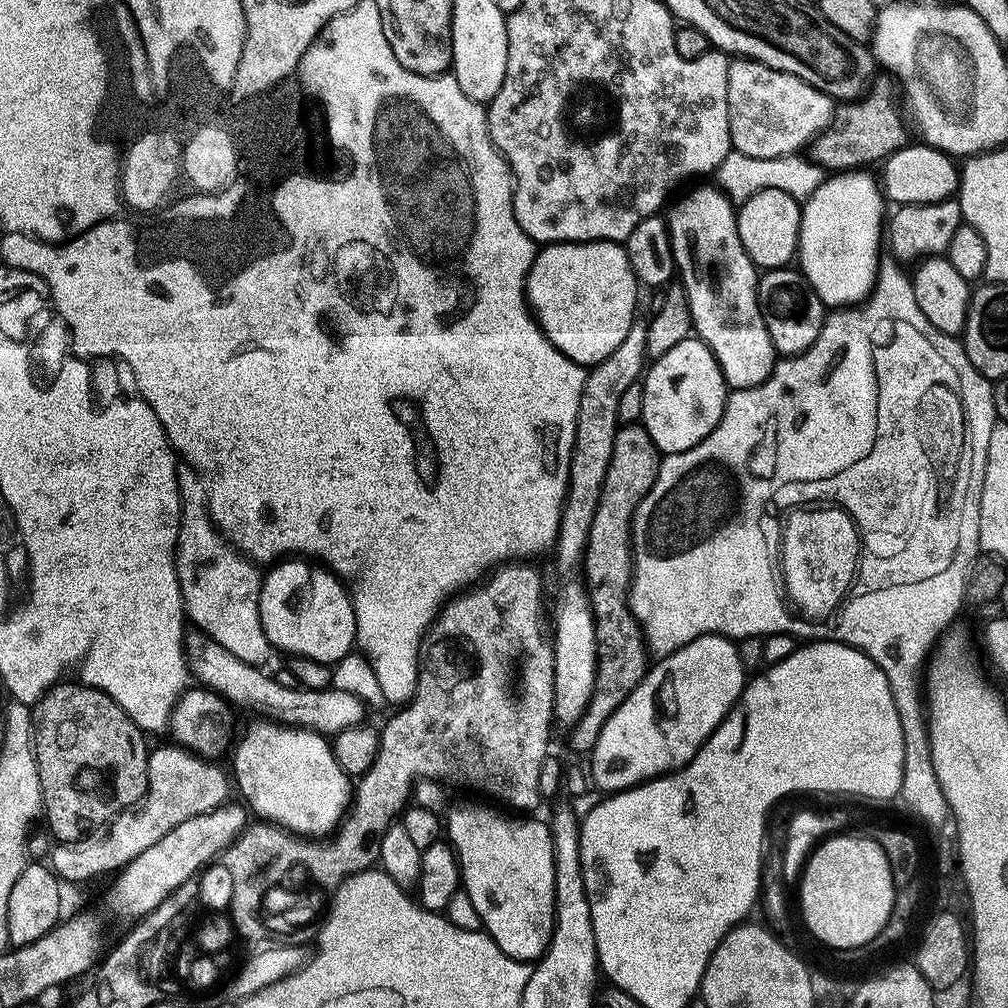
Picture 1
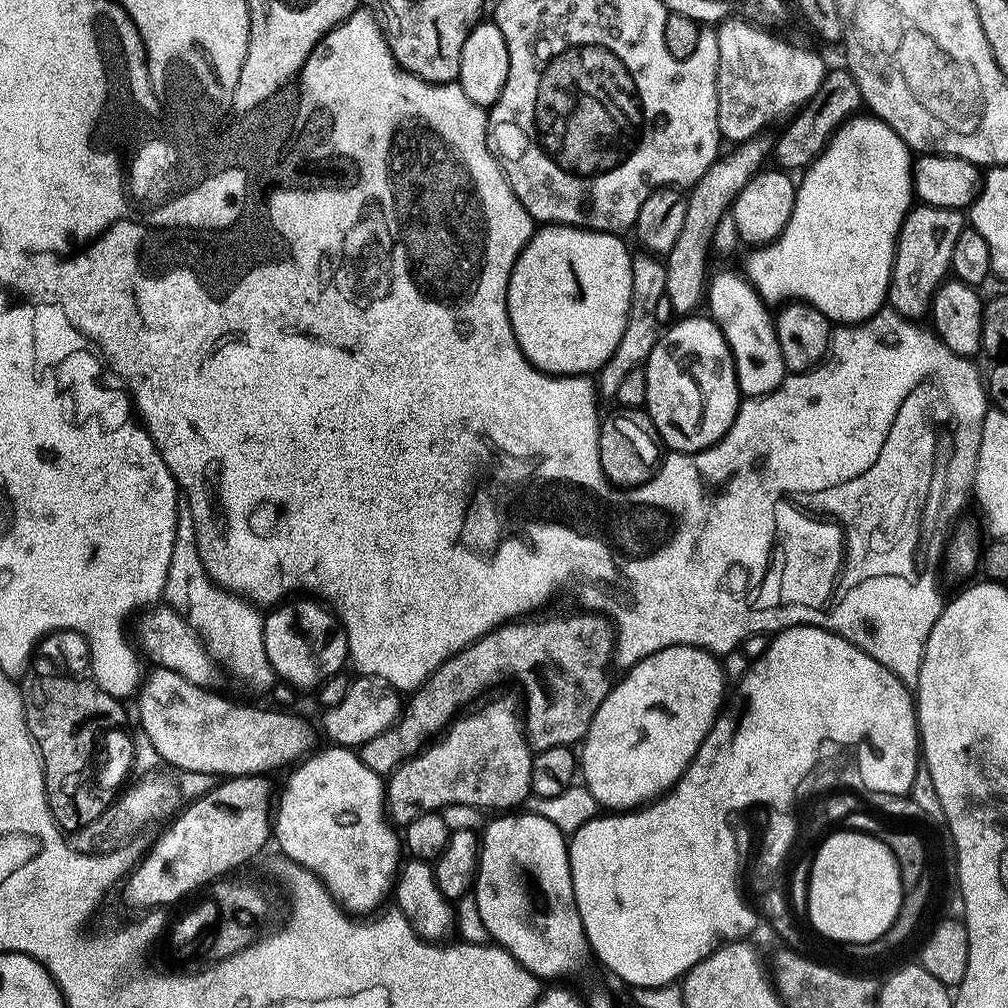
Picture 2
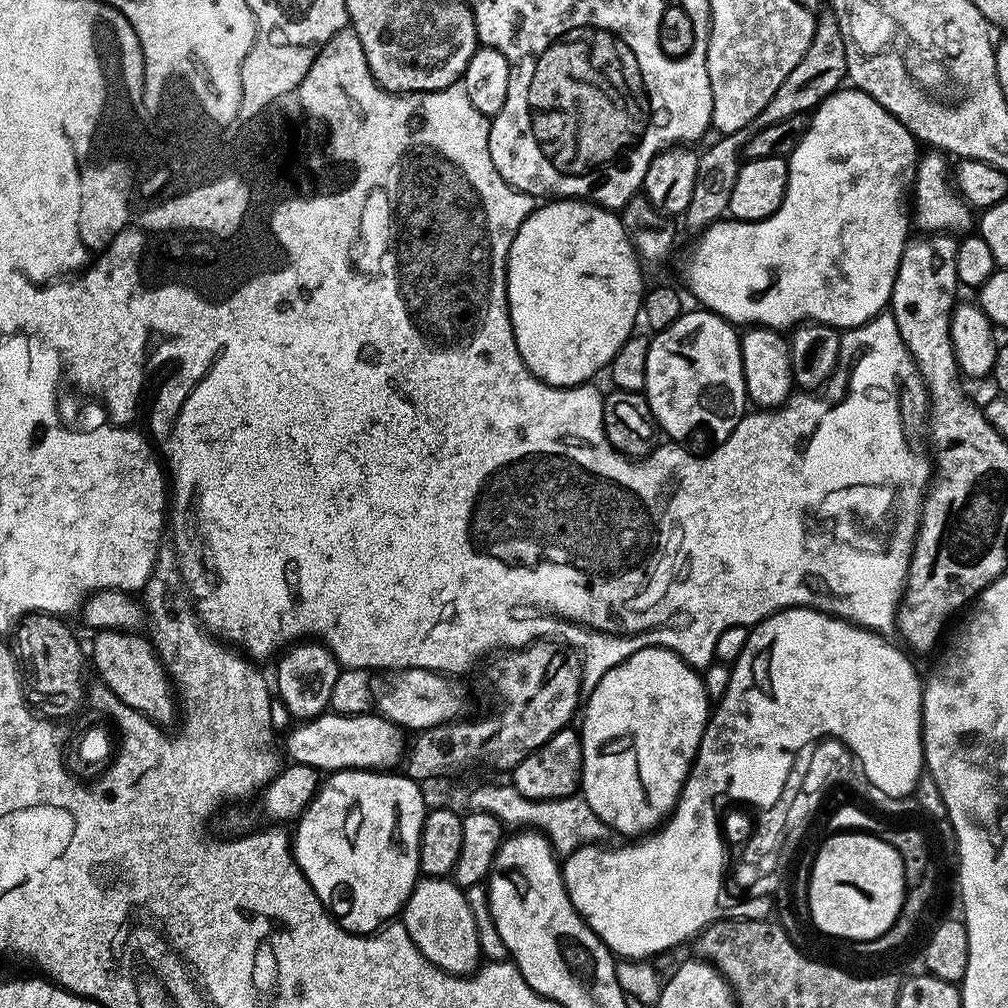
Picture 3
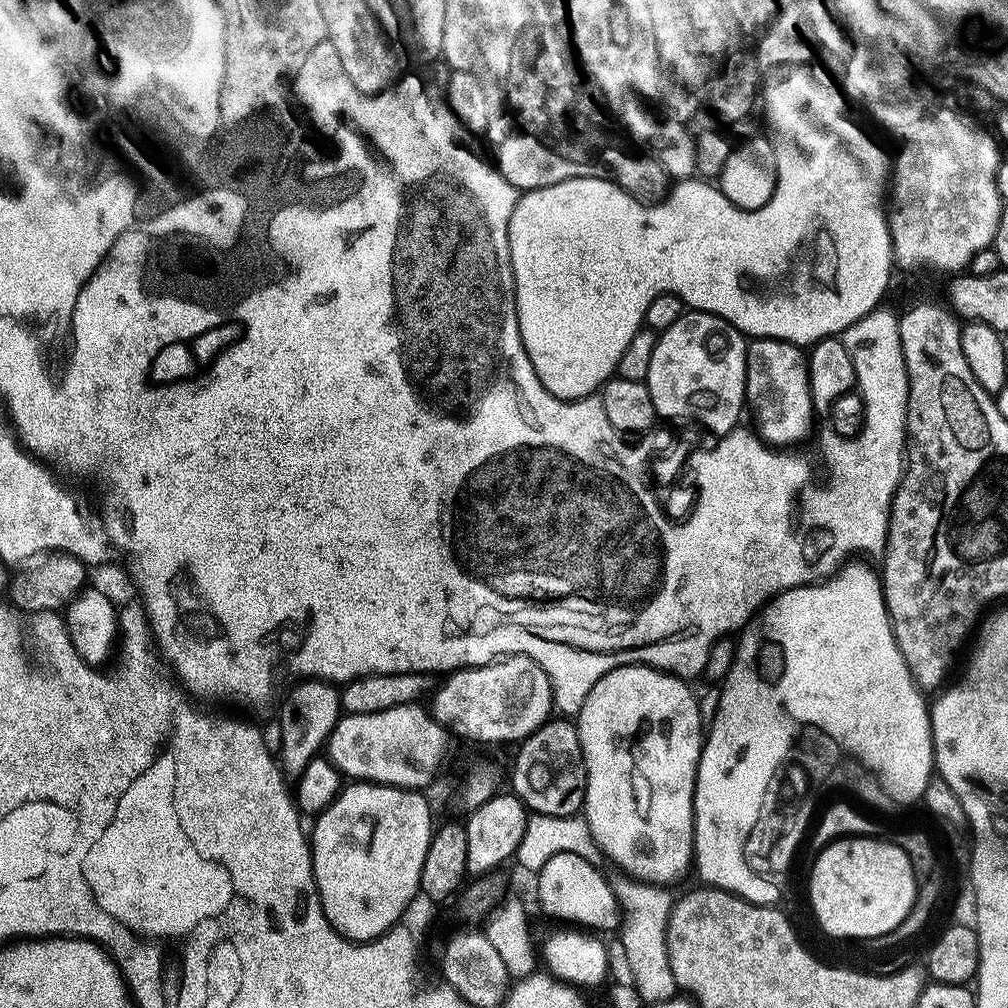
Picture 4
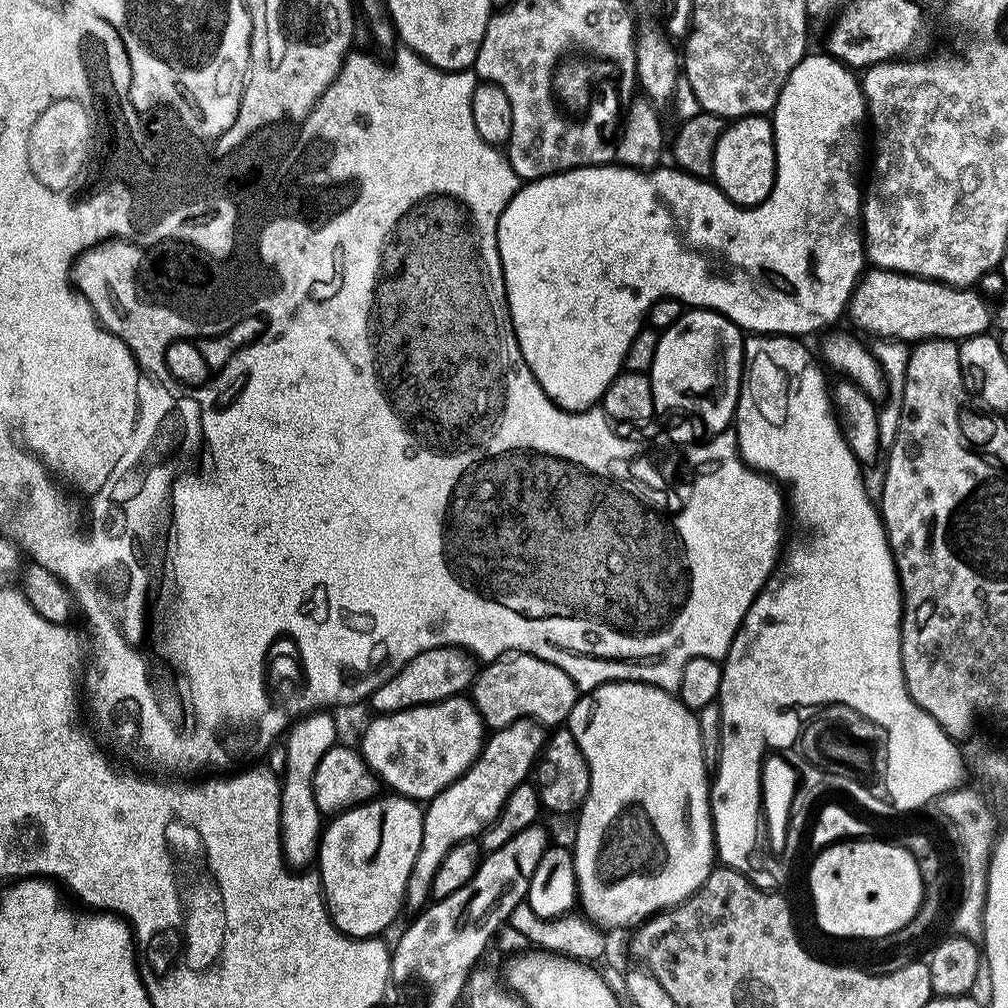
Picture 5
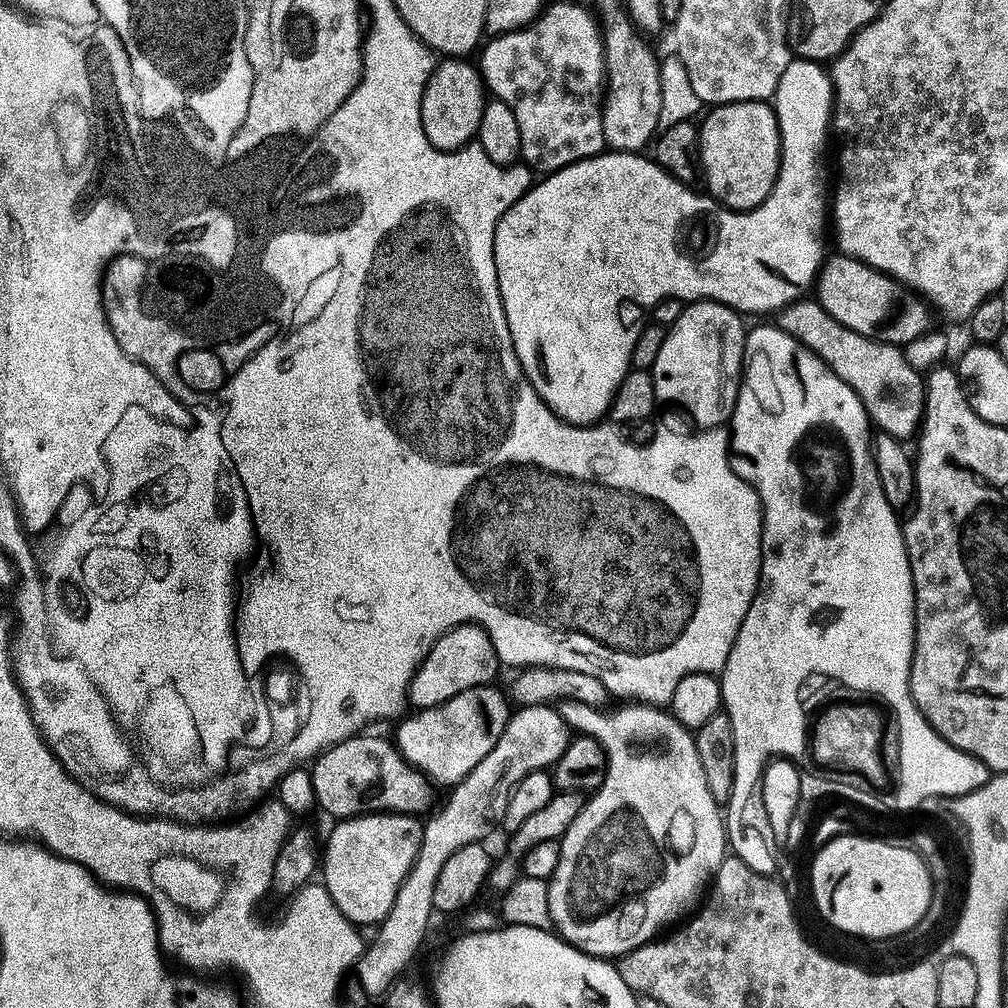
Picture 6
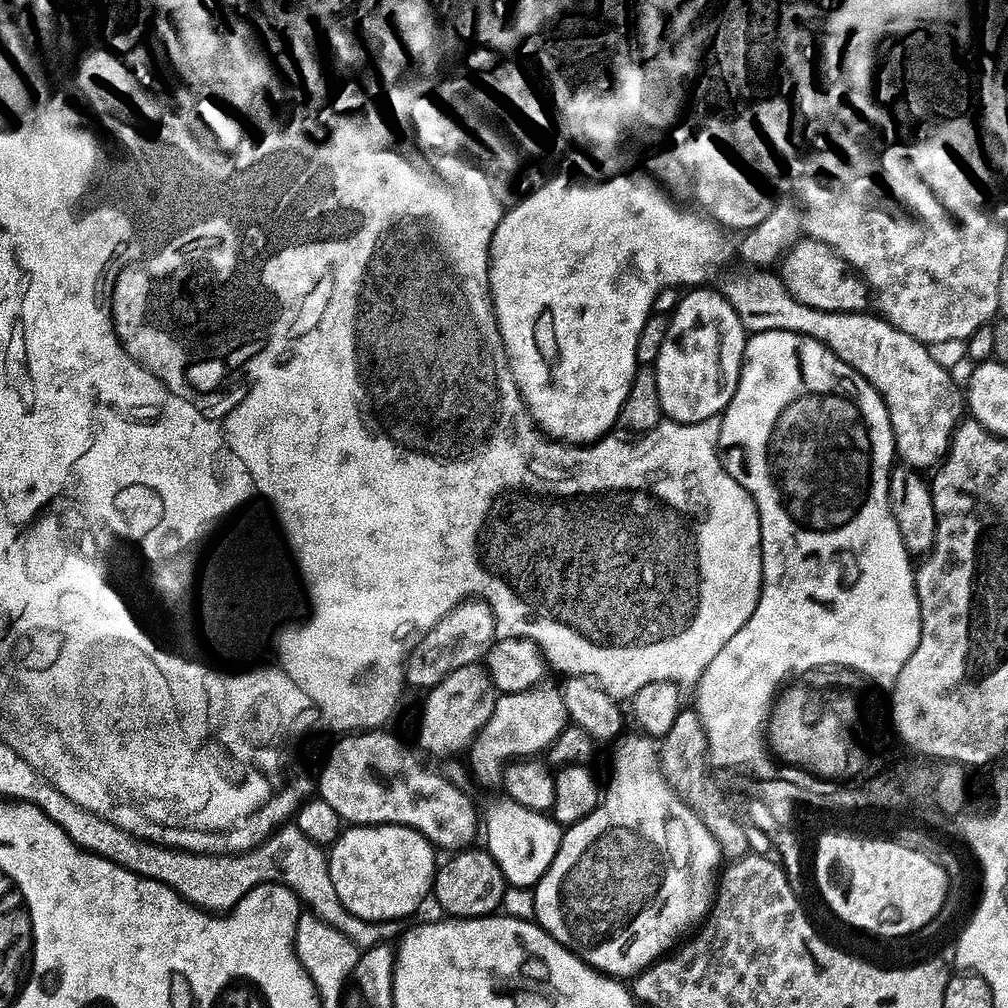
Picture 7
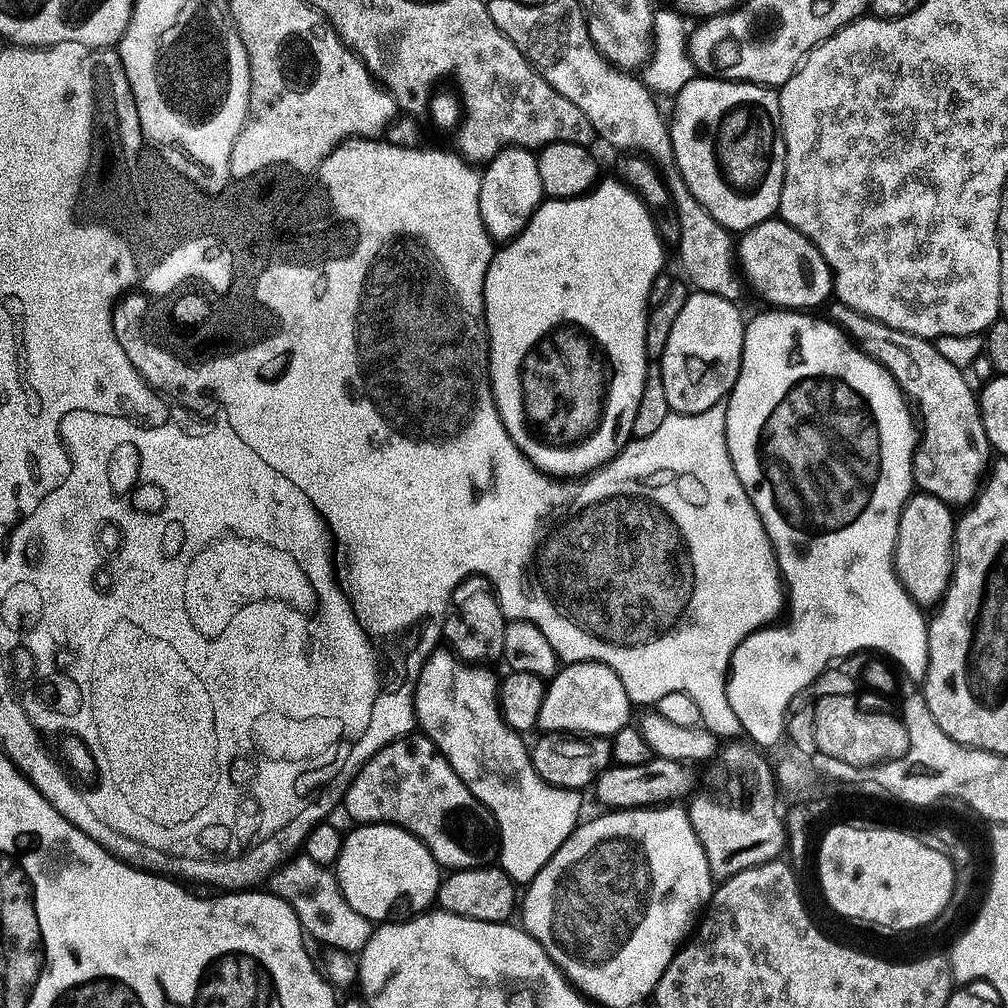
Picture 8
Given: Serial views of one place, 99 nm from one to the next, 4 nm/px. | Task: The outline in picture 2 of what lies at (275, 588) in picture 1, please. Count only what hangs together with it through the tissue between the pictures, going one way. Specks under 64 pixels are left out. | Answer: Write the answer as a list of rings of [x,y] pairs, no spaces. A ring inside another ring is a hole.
[[[292,598],[287,602],[281,603],[279,606],[273,607],[271,609],[272,613],[267,613],[266,619],[264,621],[264,637],[266,638],[266,654],[270,654],[270,662],[272,663],[272,669],[276,671],[277,677],[281,681],[284,680],[288,684],[293,684],[296,688],[312,688],[312,690],[319,689],[320,685],[324,683],[325,680],[330,679],[332,676],[339,676],[345,671],[344,667],[349,667],[350,657],[348,654],[348,636],[344,632],[344,629],[333,609],[331,607],[325,606],[323,603],[317,602],[312,598]]]

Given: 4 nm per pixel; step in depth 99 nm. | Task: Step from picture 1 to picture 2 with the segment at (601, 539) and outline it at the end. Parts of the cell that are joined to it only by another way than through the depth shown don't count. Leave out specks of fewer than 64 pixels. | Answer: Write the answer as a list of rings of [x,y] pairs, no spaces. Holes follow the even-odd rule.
[[[620,408],[603,417],[600,425],[600,461],[606,478],[620,490],[640,488],[652,481],[662,467],[662,441],[647,411]]]

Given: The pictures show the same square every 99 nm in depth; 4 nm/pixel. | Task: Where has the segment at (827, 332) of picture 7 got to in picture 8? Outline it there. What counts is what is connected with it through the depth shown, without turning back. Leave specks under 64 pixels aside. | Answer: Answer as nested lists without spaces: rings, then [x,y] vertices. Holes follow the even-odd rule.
[[[691,206],[680,212],[684,223],[684,237],[680,240],[680,264],[692,279],[691,287],[698,292],[709,292],[733,302],[740,302],[746,293],[746,284],[738,271],[738,260],[734,255],[734,236],[721,226],[705,208]],[[837,303],[835,307],[830,313],[831,319],[864,349],[866,355],[873,356],[891,374],[905,397],[918,409],[919,419],[920,416],[924,419],[924,428],[922,424],[918,436],[918,451],[912,460],[915,487],[923,495],[938,498],[949,506],[971,505],[980,495],[994,453],[992,444],[986,438],[980,401],[964,377],[967,376],[965,369],[948,362],[933,341],[895,332],[869,316],[850,310],[845,304]]]

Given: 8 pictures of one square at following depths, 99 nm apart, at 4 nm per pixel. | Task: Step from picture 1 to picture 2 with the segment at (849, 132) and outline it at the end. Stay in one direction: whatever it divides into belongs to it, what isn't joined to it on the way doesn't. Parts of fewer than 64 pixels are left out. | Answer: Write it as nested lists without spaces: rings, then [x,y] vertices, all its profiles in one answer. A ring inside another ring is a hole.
[[[832,69],[825,75],[823,86],[819,94],[807,105],[790,123],[792,123],[781,136],[776,140],[773,147],[773,161],[781,171],[798,172],[805,171],[811,167],[828,147],[829,141],[834,137],[837,129],[847,123],[854,115],[863,109],[864,103],[861,98],[861,88],[852,73],[846,69]]]

